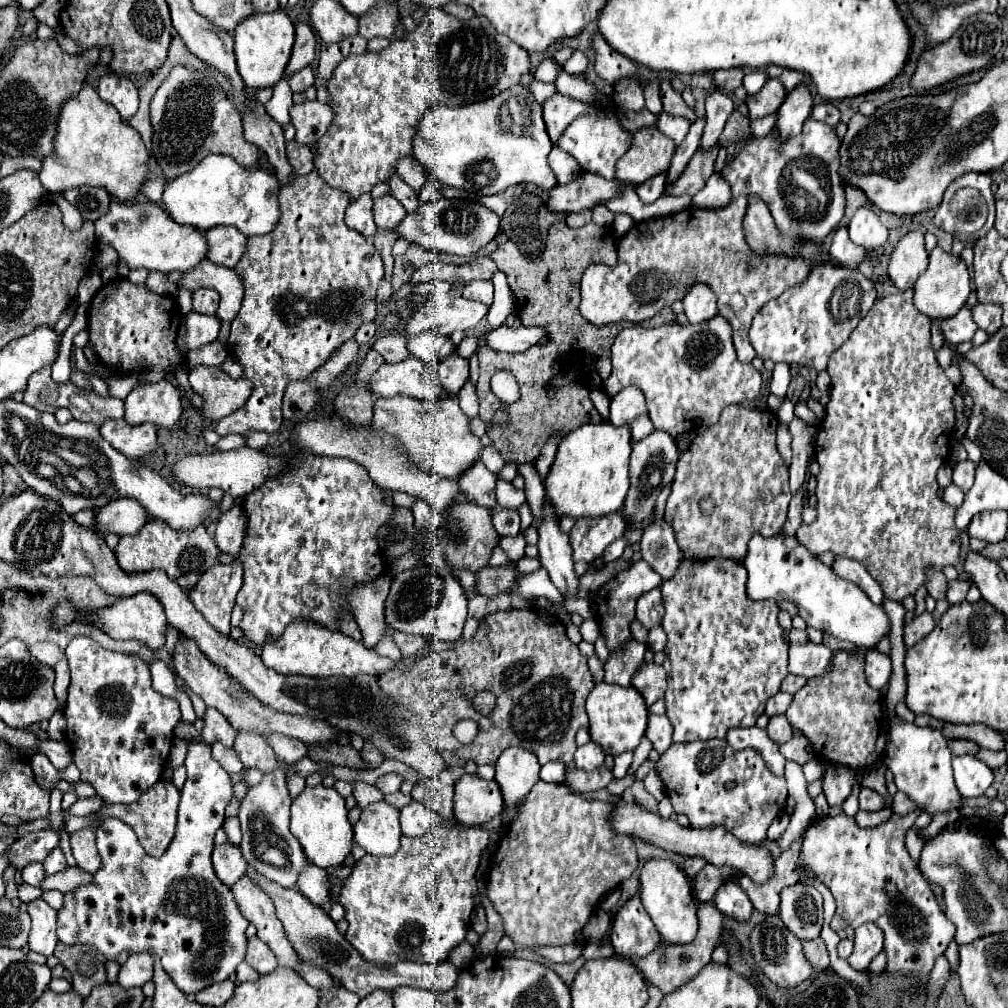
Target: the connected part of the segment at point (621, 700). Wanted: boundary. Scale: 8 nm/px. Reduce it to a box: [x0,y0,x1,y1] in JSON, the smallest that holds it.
[587,682,649,756]

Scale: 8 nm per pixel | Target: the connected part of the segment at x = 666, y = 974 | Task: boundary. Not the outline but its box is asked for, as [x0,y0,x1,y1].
[629,902,721,994]

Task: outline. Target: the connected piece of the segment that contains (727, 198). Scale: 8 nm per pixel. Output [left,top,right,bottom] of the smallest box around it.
[693,174,731,208]

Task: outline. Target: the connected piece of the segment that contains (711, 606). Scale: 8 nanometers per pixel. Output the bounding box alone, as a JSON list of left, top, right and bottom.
[661,558,789,742]

